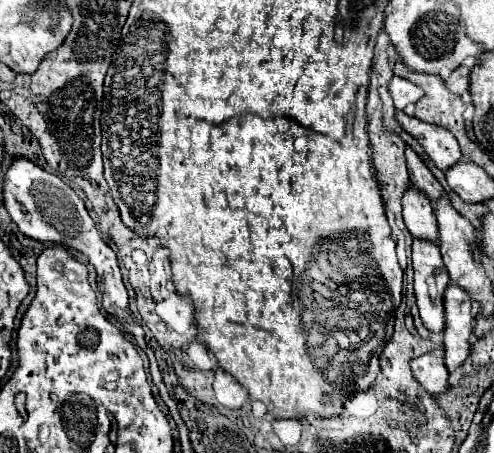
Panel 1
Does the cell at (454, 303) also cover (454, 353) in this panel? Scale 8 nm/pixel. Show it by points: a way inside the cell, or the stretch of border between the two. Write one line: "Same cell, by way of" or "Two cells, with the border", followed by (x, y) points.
Same cell, by way of (458, 329)

